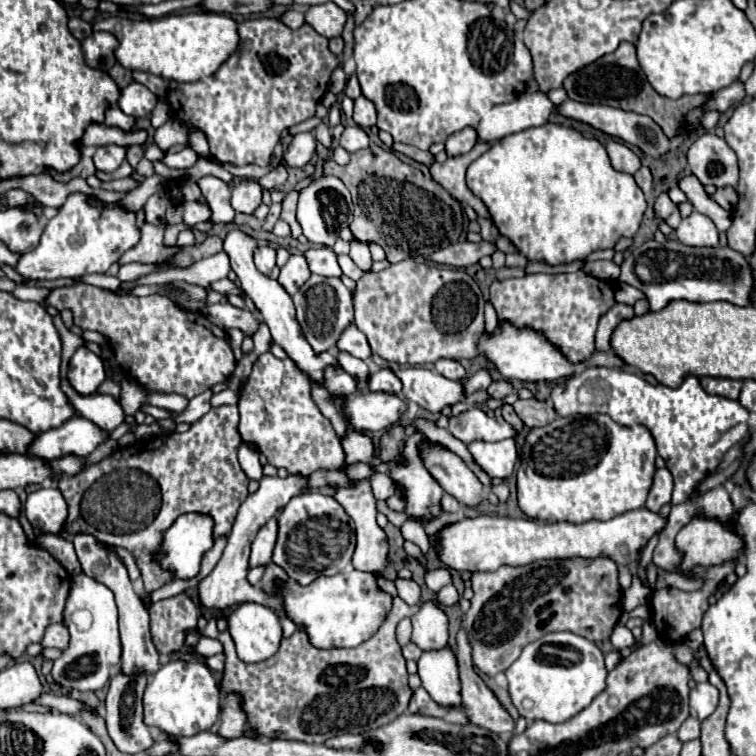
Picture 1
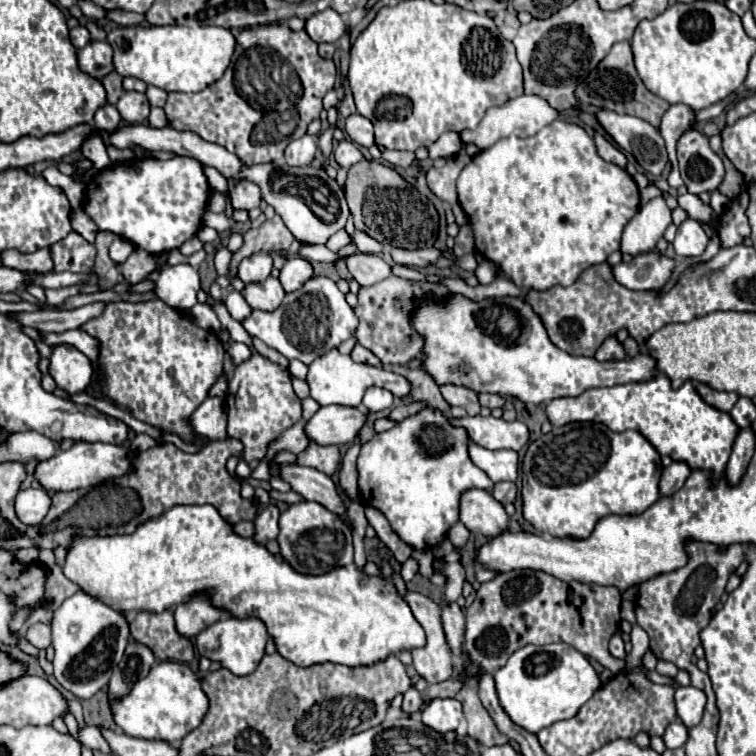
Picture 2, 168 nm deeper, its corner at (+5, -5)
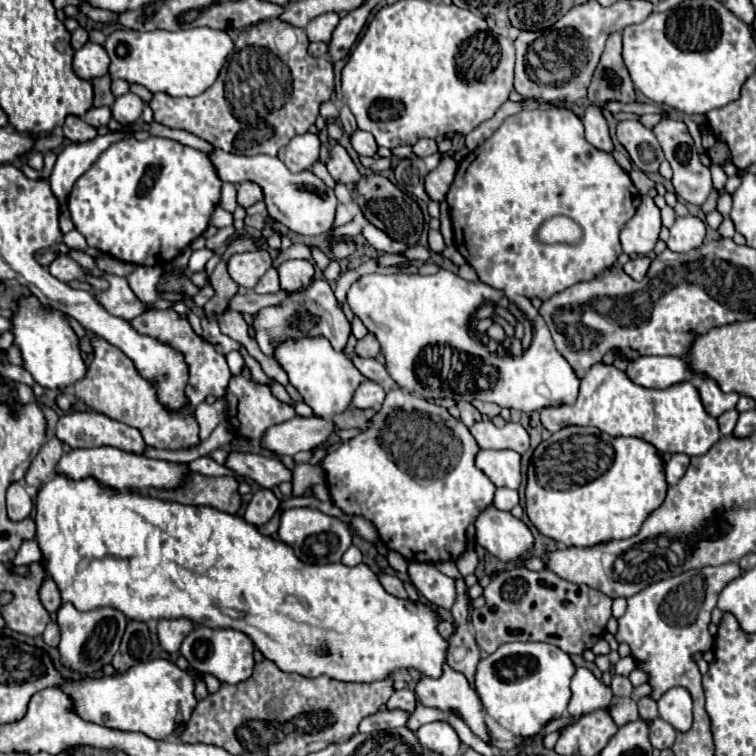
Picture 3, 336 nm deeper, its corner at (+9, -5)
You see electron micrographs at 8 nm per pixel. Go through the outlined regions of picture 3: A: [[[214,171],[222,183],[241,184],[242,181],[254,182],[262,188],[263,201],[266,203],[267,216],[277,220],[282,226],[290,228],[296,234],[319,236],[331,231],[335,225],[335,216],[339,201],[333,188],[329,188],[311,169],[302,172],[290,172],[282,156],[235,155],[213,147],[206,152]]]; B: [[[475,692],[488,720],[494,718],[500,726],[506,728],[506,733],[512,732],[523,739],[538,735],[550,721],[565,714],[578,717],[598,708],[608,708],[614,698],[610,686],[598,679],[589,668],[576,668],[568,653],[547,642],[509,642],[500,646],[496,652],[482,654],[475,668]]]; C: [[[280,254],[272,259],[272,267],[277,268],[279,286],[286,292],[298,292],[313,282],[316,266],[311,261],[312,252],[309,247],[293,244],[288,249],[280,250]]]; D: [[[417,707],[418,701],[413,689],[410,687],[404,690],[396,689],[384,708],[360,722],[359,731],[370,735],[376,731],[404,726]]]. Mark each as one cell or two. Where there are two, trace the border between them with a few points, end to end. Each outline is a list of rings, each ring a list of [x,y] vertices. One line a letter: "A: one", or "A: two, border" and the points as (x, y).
A: one
B: two, border (577, 668), (570, 681), (570, 699), (566, 708), (567, 713)
C: two, border (310, 260), (288, 258), (277, 268)
D: two, border (384, 708), (386, 707), (391, 710), (398, 708), (411, 712)

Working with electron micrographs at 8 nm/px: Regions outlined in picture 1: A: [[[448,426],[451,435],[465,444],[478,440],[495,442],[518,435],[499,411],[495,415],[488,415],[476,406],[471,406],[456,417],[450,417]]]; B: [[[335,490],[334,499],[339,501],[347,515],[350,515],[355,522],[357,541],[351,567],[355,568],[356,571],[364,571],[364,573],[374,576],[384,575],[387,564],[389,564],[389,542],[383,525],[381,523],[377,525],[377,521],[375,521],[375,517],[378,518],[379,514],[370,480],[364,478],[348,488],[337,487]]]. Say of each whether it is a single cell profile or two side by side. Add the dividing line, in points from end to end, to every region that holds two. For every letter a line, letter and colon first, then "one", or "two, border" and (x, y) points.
A: one
B: one

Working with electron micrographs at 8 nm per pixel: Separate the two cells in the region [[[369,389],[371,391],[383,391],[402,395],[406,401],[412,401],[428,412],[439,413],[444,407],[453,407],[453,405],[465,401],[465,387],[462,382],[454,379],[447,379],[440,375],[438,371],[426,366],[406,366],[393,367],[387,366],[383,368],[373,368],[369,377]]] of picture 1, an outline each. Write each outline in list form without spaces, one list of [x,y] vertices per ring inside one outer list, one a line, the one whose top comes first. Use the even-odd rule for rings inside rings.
[[[425,365],[395,367],[395,374],[403,383],[400,395],[428,412],[439,413],[447,405],[453,407],[465,401],[465,387],[462,382],[447,379]]]
[[[393,366],[373,368],[368,385],[371,391],[383,391],[395,395],[400,395],[403,388],[403,383],[395,374],[395,367]]]

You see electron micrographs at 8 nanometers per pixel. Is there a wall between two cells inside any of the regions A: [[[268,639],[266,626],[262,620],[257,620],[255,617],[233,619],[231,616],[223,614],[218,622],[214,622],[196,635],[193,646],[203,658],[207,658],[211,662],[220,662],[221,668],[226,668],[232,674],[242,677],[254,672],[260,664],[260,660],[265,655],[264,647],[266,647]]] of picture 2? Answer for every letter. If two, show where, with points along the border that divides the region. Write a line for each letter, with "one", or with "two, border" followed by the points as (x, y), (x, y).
A: one

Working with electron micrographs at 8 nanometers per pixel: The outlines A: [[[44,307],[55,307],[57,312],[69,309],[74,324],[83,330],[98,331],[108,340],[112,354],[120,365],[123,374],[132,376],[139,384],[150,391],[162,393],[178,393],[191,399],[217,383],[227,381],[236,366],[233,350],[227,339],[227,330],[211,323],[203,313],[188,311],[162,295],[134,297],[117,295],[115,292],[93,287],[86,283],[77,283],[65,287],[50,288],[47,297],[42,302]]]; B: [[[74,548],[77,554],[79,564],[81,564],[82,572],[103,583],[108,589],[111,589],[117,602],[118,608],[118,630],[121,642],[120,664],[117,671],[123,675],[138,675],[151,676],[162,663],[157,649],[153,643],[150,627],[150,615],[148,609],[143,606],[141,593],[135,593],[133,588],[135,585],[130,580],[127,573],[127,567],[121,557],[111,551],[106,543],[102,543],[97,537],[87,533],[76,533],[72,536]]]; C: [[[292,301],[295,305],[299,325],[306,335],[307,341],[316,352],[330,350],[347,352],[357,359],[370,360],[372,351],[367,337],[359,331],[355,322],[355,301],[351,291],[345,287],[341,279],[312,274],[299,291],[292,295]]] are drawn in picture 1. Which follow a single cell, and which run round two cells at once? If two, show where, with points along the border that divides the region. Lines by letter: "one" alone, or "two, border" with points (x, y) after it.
A: one
B: one
C: two, border (354, 321), (350, 322), (338, 334), (335, 343), (336, 350)

